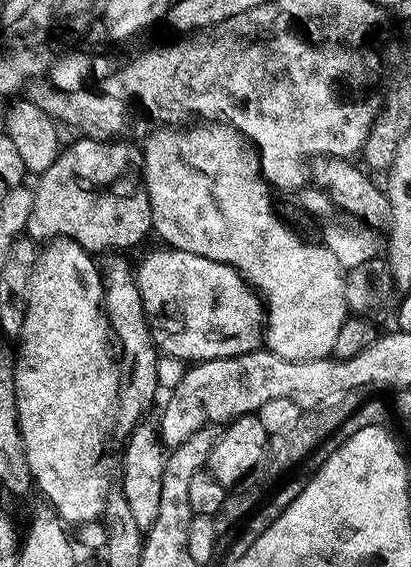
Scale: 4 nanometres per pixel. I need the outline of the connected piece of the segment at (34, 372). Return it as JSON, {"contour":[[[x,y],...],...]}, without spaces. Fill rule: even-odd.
{"contour":[[[54,238],[40,251],[29,280],[26,323],[17,354],[19,420],[29,471],[53,513],[73,528],[96,522],[104,515],[105,501],[111,492],[109,474],[105,471],[105,449],[109,446],[109,433],[112,435],[115,430],[117,396],[123,385],[109,347],[111,327],[104,308],[103,274],[98,263],[96,266],[93,262],[96,262],[94,255],[69,238]]]}

